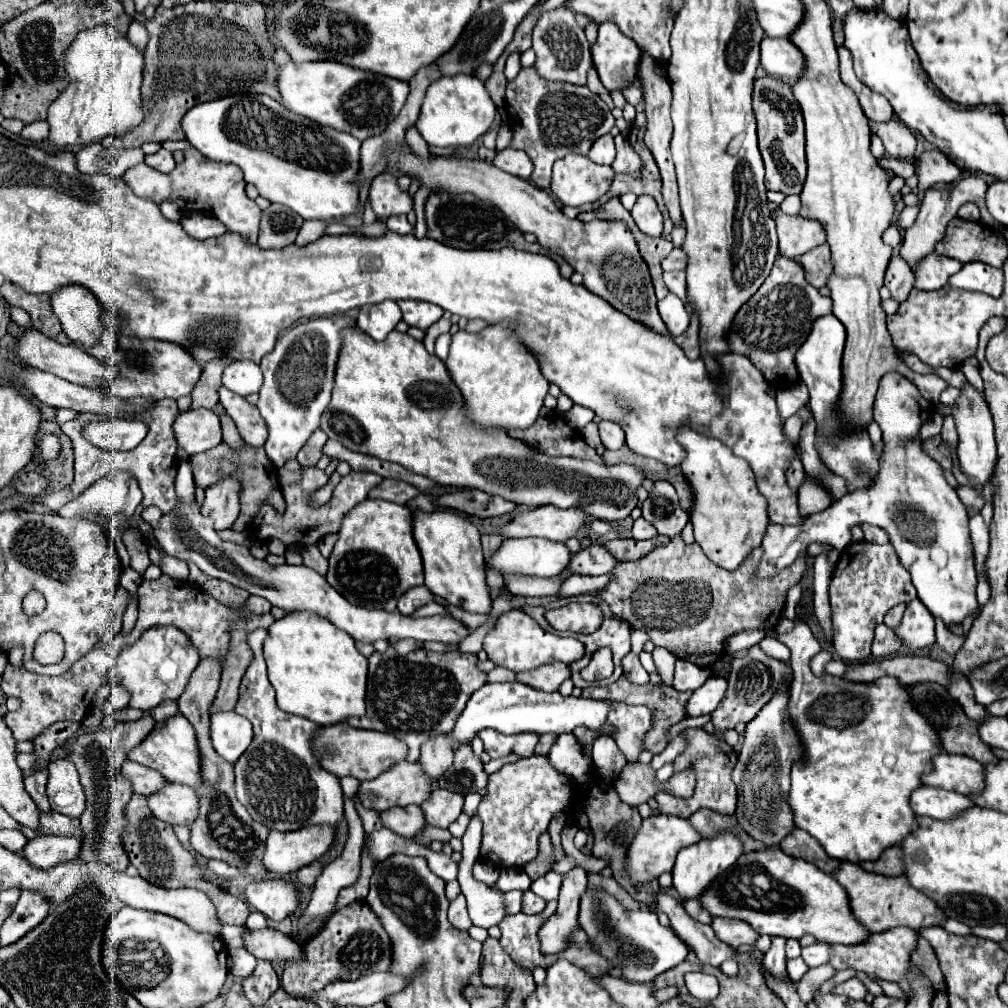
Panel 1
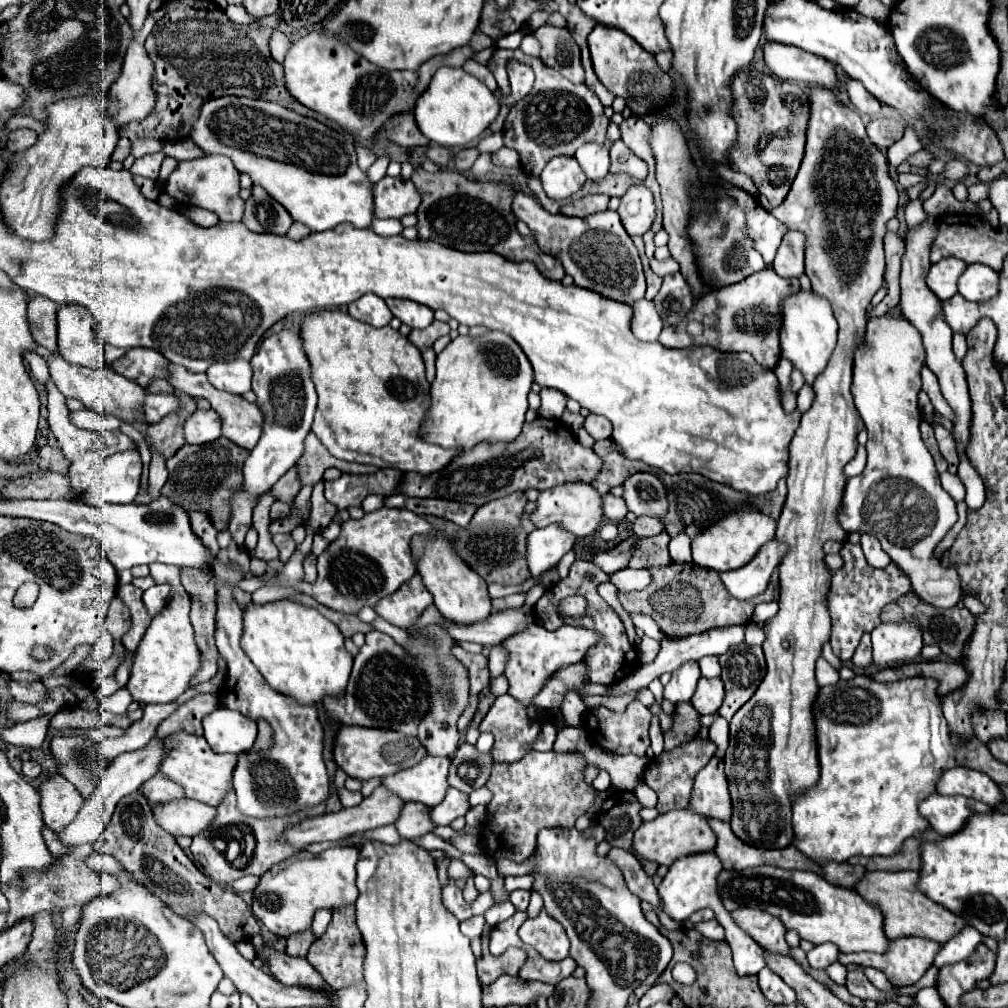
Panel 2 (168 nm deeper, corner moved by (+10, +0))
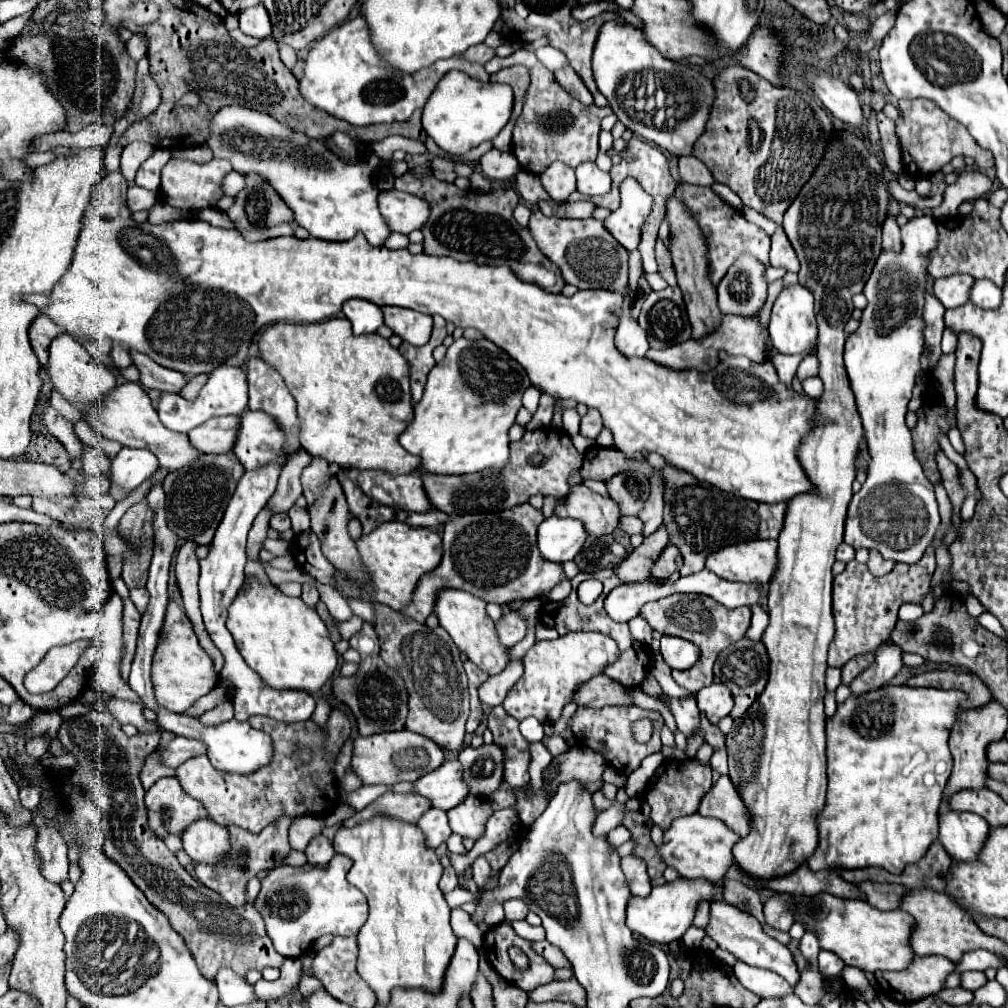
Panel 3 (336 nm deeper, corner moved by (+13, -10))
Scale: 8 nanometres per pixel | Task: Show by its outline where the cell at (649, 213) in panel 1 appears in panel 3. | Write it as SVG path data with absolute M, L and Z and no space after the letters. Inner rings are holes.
M633 178L621 184L621 206L603 220L603 226L625 250L635 250L639 246L641 224L651 212L651 202L651 196Z

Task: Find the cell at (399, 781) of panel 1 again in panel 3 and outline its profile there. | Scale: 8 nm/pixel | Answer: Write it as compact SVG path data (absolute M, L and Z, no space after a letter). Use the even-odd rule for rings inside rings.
M447 760L437 770L421 776L415 782L415 792L429 798L435 808L451 810L469 794L461 770L459 760Z

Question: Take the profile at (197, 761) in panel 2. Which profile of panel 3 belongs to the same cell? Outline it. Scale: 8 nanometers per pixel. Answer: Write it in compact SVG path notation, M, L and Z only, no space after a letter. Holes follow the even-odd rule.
M333 708L325 726L319 726L313 720L285 724L263 716L251 716L249 724L273 738L273 764L251 776L239 776L213 768L207 756L197 756L177 768L177 778L183 790L197 798L207 808L209 818L217 824L241 826L249 832L261 832L267 824L279 820L281 816L327 816L339 804L339 784L333 776L333 768L343 742L351 734L351 720L347 714ZM297 748L307 748L311 752L311 760L299 762Z

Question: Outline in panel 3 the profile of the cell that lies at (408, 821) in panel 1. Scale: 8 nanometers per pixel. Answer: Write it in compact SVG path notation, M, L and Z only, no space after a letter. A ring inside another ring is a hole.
M431 808L429 812L425 812L421 816L421 820L417 822L417 826L427 836L427 844L431 848L439 848L453 834L449 828L449 822L447 822L447 812L443 812L439 808Z

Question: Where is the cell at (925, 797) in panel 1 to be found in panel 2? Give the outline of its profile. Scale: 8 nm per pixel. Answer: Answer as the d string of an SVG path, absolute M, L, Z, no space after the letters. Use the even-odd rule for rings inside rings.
M934 792L918 804L918 810L930 822L932 830L936 830L940 836L950 836L964 826L970 814L990 812L992 808L972 798L942 796Z

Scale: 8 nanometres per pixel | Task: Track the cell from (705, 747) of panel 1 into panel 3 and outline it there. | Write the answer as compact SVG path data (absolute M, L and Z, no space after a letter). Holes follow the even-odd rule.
M721 776L717 784L705 794L699 814L723 820L739 836L749 834L751 814L747 814L747 806L743 806L743 798L739 798L739 792L735 790L735 784L729 776Z

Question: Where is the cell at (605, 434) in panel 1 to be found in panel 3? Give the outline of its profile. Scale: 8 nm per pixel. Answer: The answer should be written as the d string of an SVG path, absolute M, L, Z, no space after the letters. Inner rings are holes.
M589 408L587 414L581 418L581 434L587 438L597 438L601 428L603 428L601 414L595 408Z

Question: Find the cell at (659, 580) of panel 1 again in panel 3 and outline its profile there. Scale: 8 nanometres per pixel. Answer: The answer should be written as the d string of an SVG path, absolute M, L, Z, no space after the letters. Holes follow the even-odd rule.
M671 594L667 598L647 602L641 608L641 616L651 624L653 630L659 630L661 634L667 634L667 636L679 636L683 640L693 642L699 648L701 656L699 656L697 664L684 671L672 670L675 682L693 694L697 694L705 686L711 686L711 682L714 680L715 658L723 648L741 640L751 624L751 610L747 606L727 610L723 604L719 604L713 598L703 596L703 594Z

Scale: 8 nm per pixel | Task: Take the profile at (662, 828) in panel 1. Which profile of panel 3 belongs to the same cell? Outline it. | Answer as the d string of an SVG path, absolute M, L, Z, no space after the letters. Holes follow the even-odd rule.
M691 814L673 820L671 828L663 834L663 844L659 846L659 852L667 866L673 866L683 878L697 880L703 878L715 886L719 886L727 874L727 870L733 866L733 844L739 842L739 836L727 828L725 822L717 818L705 818L701 814Z

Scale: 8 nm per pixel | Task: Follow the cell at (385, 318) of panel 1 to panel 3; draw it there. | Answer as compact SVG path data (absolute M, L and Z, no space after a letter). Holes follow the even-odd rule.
M361 298L347 300L343 304L343 314L353 324L355 334L373 334L383 324L381 308L375 306L373 302L361 300Z

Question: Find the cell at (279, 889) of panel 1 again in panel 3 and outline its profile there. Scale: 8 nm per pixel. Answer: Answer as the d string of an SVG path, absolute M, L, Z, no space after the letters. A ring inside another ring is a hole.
M335 854L323 868L311 868L309 864L299 870L277 866L261 882L261 892L255 900L255 908L265 918L267 934L279 954L287 958L299 958L311 946L311 942L323 934L357 936L359 928L367 920L367 902L363 894L345 880L351 866L351 858Z

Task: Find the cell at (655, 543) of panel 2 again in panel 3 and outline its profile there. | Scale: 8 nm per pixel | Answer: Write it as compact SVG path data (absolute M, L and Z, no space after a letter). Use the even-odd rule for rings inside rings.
M669 544L669 546L663 550L663 554L659 556L659 560L655 562L651 574L653 574L653 578L657 578L657 580L665 580L665 578L669 578L673 572L677 572L681 566L683 566L683 558L681 558L679 550L675 550L675 546Z

